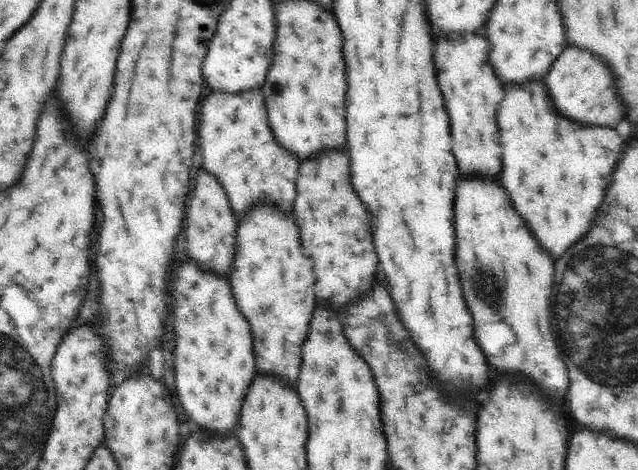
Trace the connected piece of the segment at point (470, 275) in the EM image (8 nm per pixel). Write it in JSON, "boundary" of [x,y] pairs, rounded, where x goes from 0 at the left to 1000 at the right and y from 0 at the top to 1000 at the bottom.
{"boundary":[[[719,377],[713,402],[710,453],[713,453],[710,462],[713,500],[716,500],[713,560],[723,581],[723,602],[729,602],[726,606],[729,640],[745,683],[745,717],[751,726],[754,747],[760,751],[763,768],[773,781],[810,798],[817,789],[820,798],[832,802],[861,845],[882,849],[892,823],[892,802],[889,802],[886,768],[876,760],[876,743],[864,713],[861,628],[867,615],[867,551],[861,534],[845,521],[845,513],[829,491],[823,470],[810,457],[792,398],[779,381]]]}

